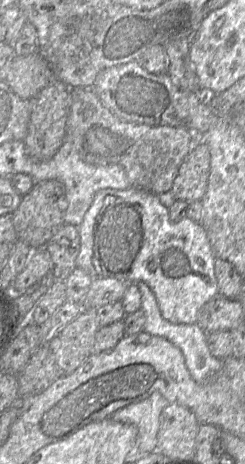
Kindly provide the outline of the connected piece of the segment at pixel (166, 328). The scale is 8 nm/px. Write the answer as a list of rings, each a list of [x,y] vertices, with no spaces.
[[[144,282],[133,283],[137,284],[141,295],[141,310],[145,315],[145,324],[143,331],[154,336],[160,336],[167,339],[183,354],[185,365],[196,382],[207,382],[212,379],[222,368],[222,361],[214,357],[207,345],[207,333],[195,324],[174,324],[164,319],[156,300],[154,293],[149,286]]]

